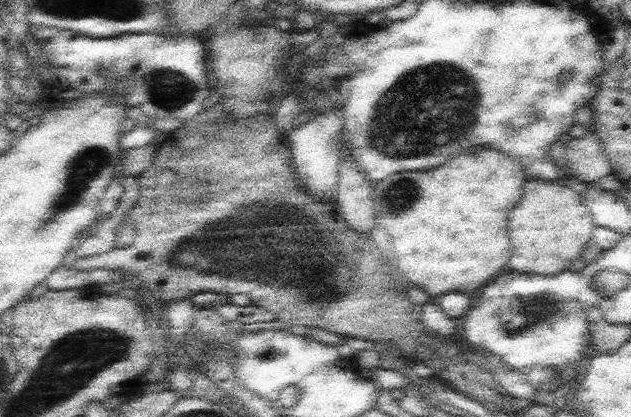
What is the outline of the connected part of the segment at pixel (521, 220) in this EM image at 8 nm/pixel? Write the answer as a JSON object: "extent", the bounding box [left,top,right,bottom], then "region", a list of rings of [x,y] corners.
{"extent":[509,181,597,275],"region":[[[529,181],[525,185],[525,193],[521,203],[509,215],[509,233],[513,243],[513,257],[509,267],[519,273],[543,273],[547,275],[559,274],[570,270],[575,259],[583,255],[583,249],[593,239],[593,231],[597,229],[589,207],[585,205],[583,193],[565,187],[567,183],[551,183],[551,181]]]}

